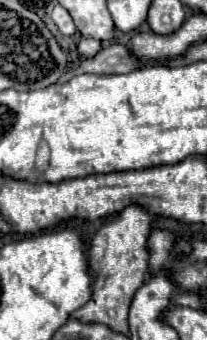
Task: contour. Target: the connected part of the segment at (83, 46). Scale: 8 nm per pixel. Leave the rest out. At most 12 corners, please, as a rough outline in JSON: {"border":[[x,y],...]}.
{"border":[[80,40],[82,58],[94,56],[102,48],[100,40]]}

